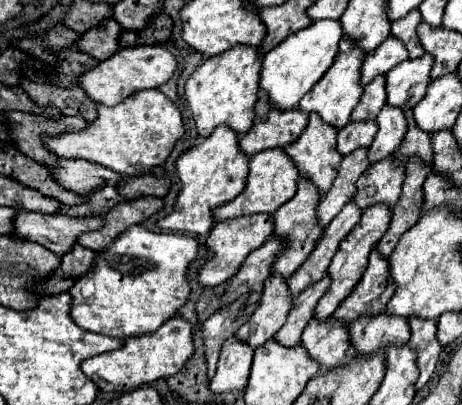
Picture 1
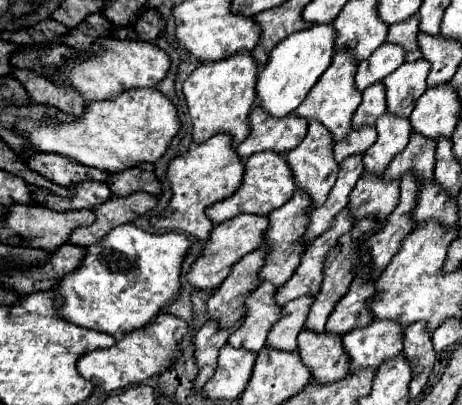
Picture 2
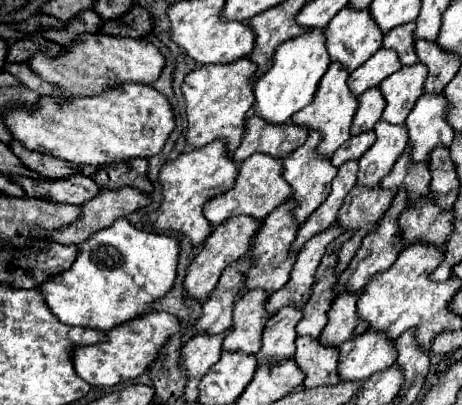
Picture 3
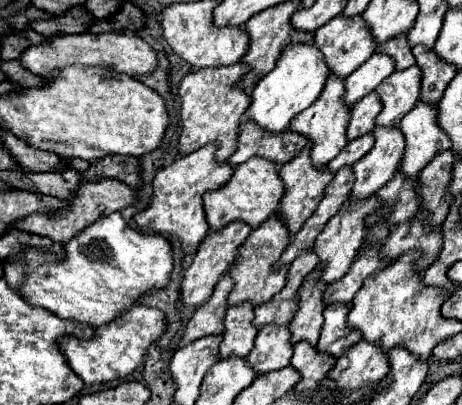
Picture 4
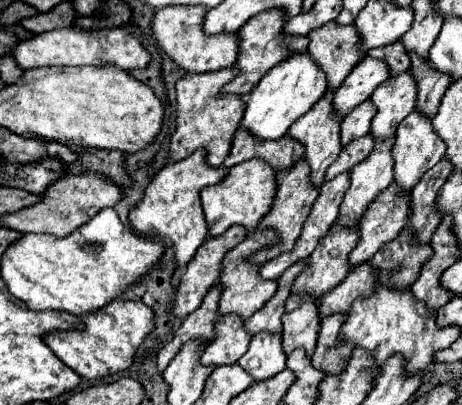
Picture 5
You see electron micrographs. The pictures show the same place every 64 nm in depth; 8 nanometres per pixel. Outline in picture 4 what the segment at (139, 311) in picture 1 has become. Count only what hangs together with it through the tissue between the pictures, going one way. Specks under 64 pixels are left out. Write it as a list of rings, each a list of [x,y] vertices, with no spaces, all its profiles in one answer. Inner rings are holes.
[[[120,212],[102,216],[92,226],[88,226],[82,234],[78,234],[74,240],[64,244],[64,248],[66,248],[66,258],[62,262],[54,254],[48,256],[48,252],[28,248],[28,252],[24,252],[20,260],[14,258],[4,266],[4,278],[10,284],[10,288],[22,292],[22,296],[30,304],[42,306],[64,320],[90,324],[92,328],[104,326],[112,322],[116,316],[122,316],[144,294],[160,290],[170,282],[172,262],[174,262],[172,244],[160,234],[142,234],[130,228],[120,216]]]

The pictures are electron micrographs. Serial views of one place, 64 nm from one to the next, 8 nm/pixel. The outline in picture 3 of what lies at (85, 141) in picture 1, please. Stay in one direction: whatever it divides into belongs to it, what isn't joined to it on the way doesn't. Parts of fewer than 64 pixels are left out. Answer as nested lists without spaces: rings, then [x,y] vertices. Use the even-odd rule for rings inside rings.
[[[124,84],[98,96],[72,98],[68,102],[40,98],[36,110],[14,108],[4,116],[4,122],[14,140],[26,148],[52,154],[76,166],[90,164],[96,168],[160,154],[176,126],[166,96],[146,84]]]

